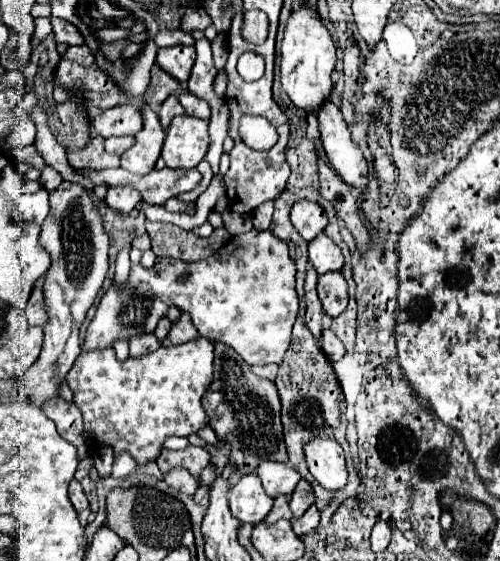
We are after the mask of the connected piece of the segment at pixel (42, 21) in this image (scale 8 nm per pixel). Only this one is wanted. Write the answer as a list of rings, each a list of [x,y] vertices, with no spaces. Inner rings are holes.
[[[39,17],[35,18],[34,22],[34,38],[38,41],[44,40],[44,37],[52,32],[50,18]]]

